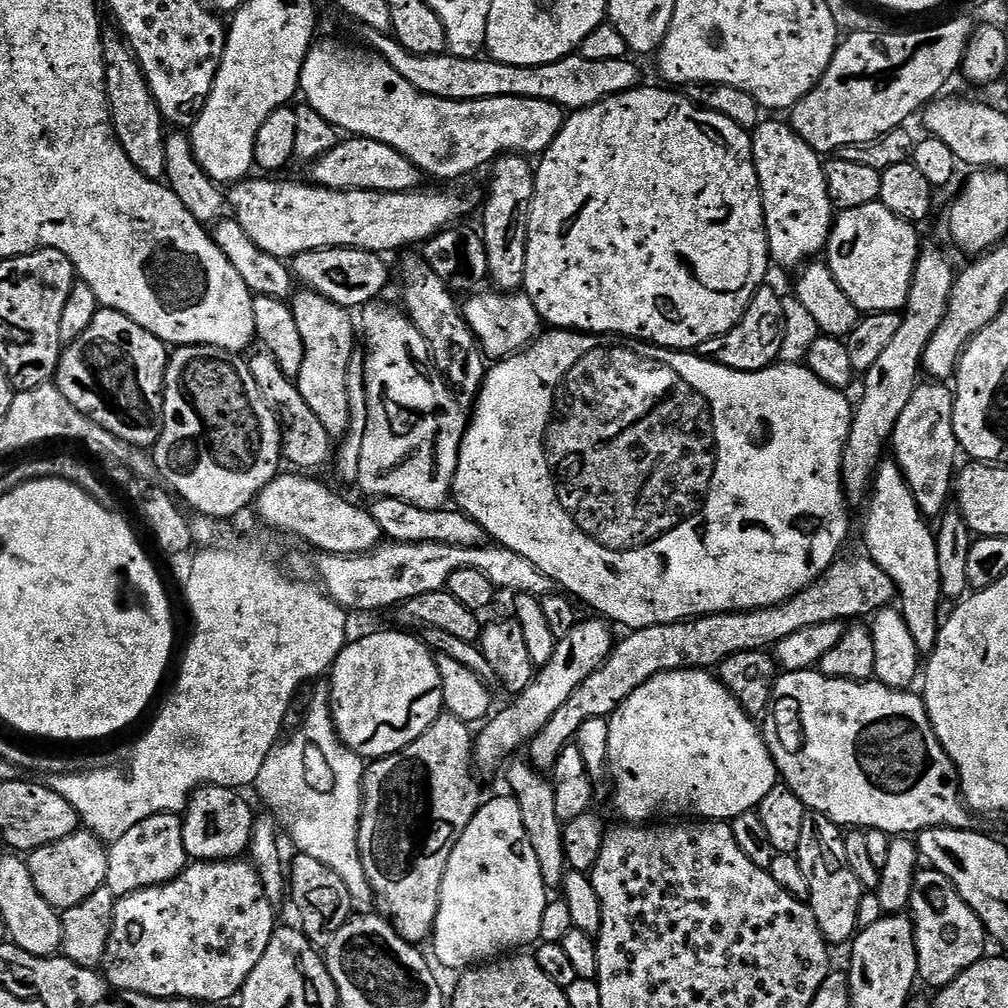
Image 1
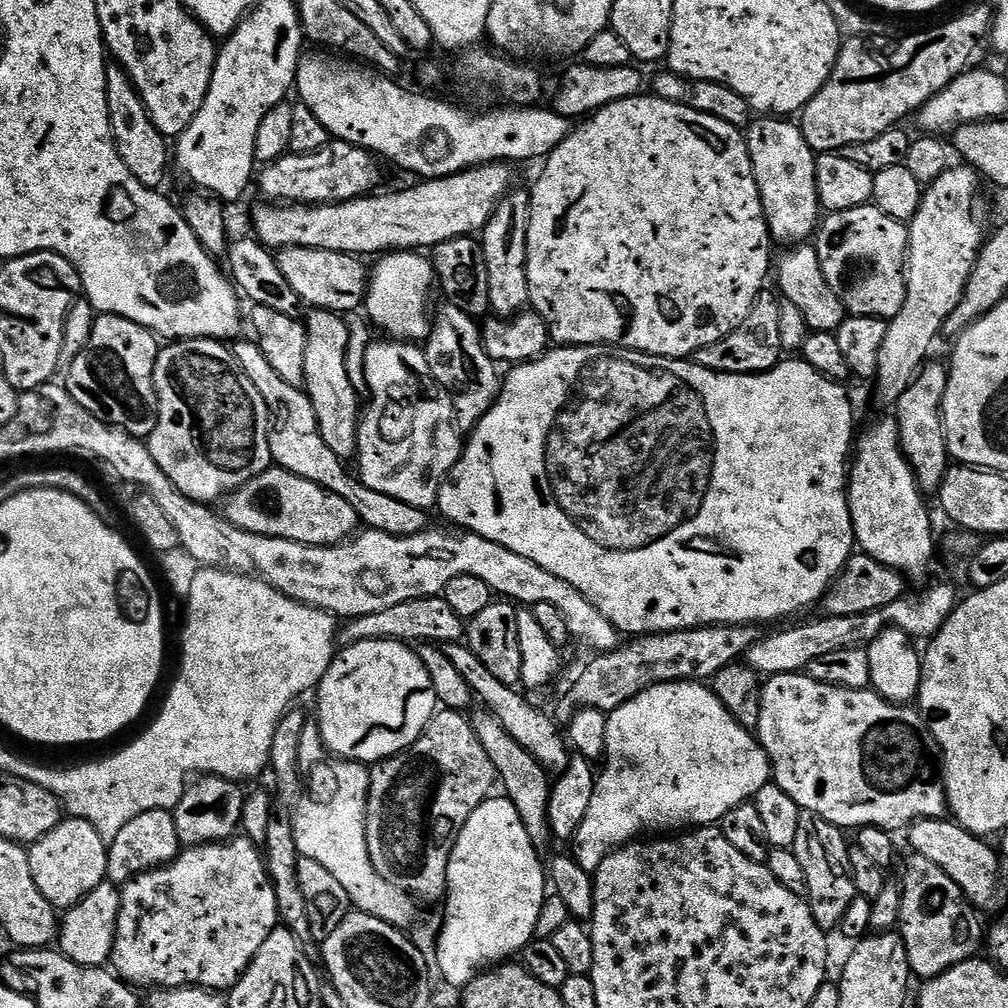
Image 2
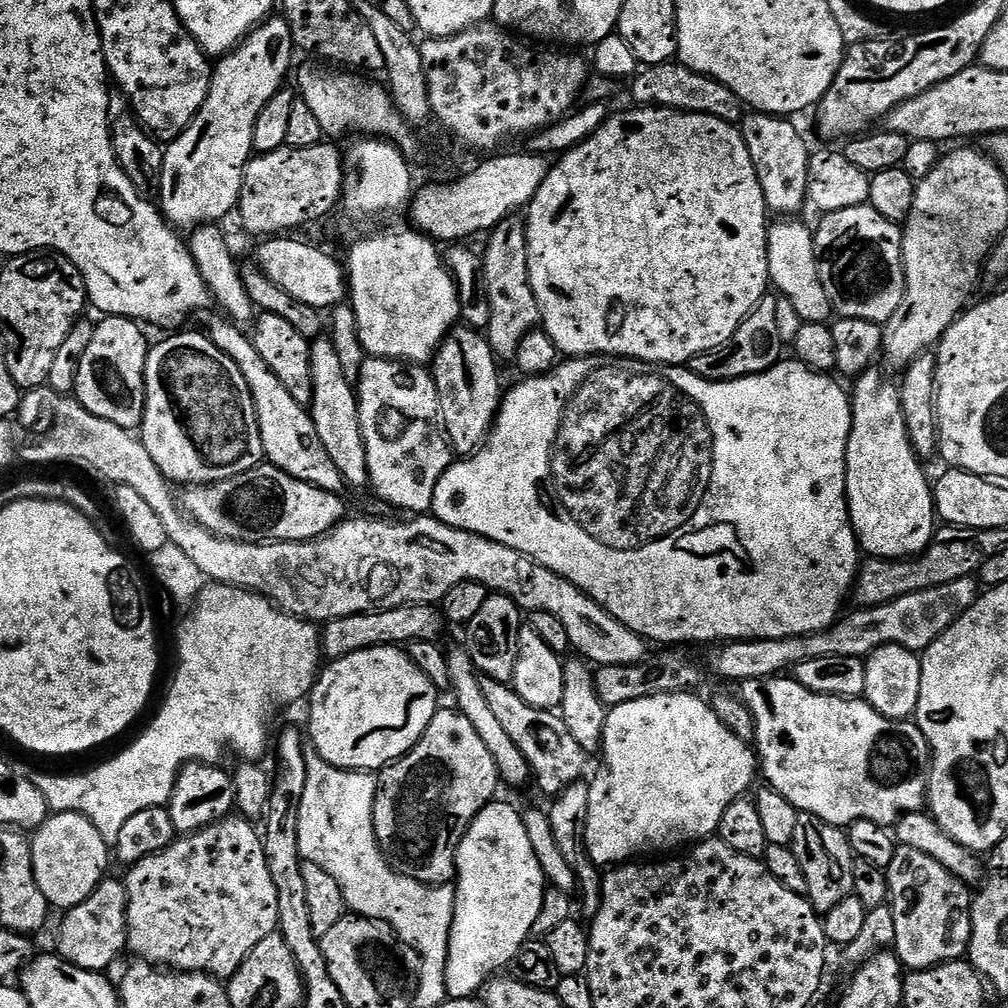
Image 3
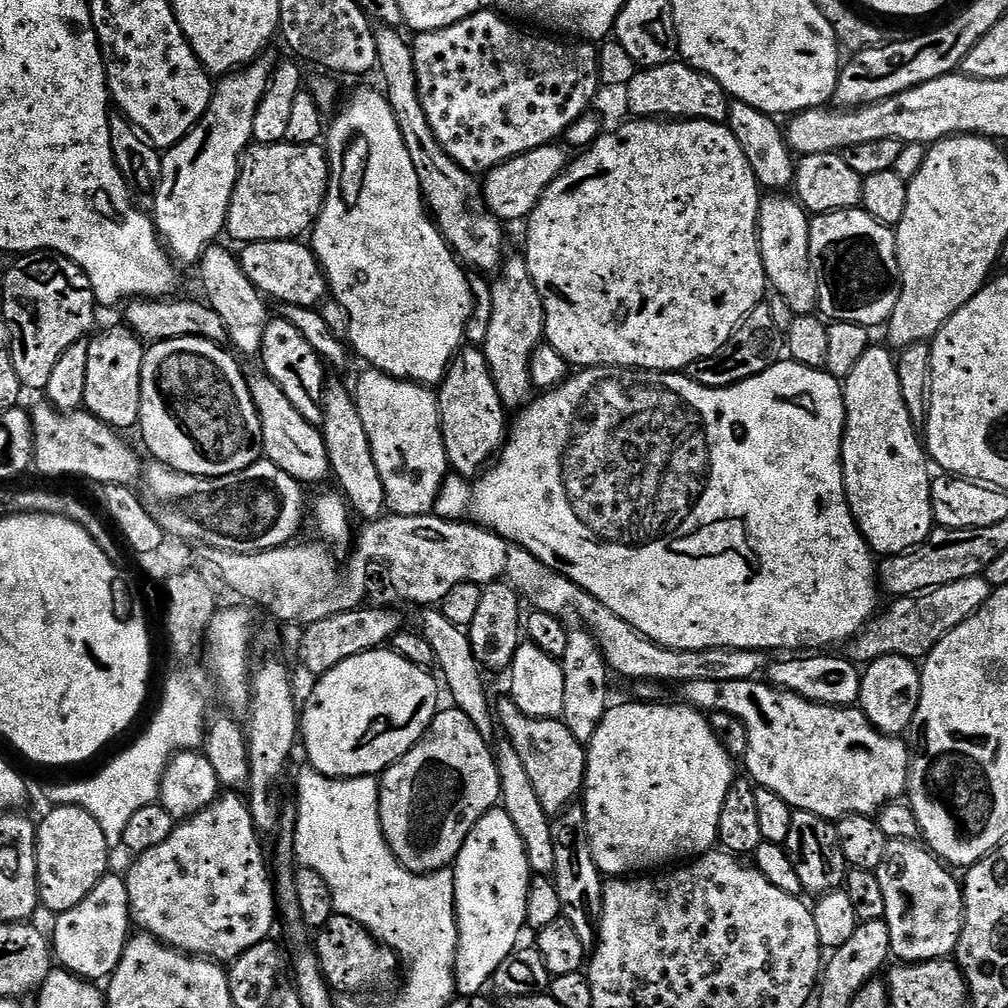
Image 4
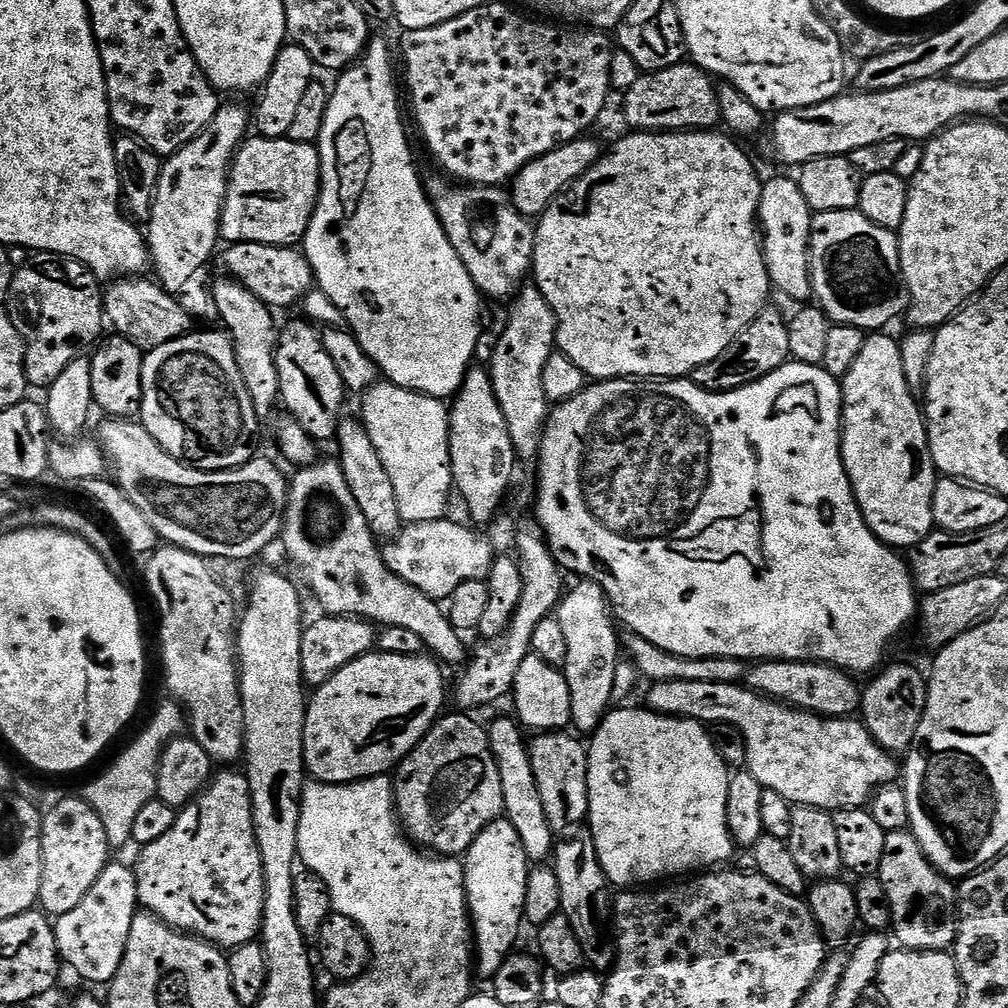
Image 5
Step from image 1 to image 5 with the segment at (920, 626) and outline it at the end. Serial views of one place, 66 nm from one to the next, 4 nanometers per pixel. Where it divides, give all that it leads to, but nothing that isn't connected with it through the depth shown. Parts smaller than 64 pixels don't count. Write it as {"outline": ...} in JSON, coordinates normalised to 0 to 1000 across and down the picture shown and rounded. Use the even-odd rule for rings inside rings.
{"outline":[[[865,331],[858,336],[855,347],[851,347],[851,355],[847,355],[847,363],[843,363],[835,375],[837,411],[833,423],[833,449],[845,483],[845,493],[861,525],[886,546],[904,546],[927,527],[925,495],[931,469],[923,450],[921,423],[914,398],[903,387],[899,371],[895,371],[892,340],[877,332],[881,331]]]}

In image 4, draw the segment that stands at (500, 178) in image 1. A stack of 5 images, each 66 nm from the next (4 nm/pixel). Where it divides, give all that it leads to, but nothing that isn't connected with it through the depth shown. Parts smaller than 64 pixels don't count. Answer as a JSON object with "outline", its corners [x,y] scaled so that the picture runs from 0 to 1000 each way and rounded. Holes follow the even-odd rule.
{"outline":[[[519,253],[507,254],[497,261],[487,279],[486,327],[482,327],[478,348],[486,365],[486,375],[490,379],[490,387],[494,389],[494,395],[499,399],[501,406],[512,407],[525,400],[529,392],[528,352],[534,342],[541,340],[542,334],[538,296],[526,276],[523,257]]]}

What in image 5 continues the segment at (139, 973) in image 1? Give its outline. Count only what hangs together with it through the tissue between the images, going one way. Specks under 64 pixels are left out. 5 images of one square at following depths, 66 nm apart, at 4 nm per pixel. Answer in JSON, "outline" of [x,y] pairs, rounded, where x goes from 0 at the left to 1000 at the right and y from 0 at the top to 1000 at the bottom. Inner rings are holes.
{"outline":[[[234,764],[219,765],[198,789],[178,803],[173,819],[157,835],[142,838],[133,856],[138,900],[175,924],[205,933],[219,942],[251,936],[262,913],[262,856],[252,827],[246,772],[241,765],[230,765]]]}

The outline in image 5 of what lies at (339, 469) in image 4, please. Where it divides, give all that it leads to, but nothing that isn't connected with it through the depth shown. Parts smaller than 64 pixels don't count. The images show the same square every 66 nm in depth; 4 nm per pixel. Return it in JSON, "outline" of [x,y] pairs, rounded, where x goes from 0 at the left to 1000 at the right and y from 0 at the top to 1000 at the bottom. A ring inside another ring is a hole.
{"outline":[[[338,416],[332,429],[332,439],[337,439],[335,459],[343,478],[347,482],[347,490],[355,500],[355,506],[363,512],[369,531],[374,534],[388,534],[397,527],[399,517],[395,510],[395,500],[391,494],[390,483],[383,474],[383,466],[371,446],[371,438],[367,438],[365,428],[356,416]]]}

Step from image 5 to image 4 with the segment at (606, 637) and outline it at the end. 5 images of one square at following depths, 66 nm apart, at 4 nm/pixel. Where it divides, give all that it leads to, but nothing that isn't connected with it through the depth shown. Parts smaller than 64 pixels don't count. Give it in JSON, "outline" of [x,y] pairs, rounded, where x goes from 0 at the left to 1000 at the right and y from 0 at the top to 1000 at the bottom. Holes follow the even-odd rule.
{"outline":[[[582,625],[564,626],[562,637],[562,649],[559,653],[560,672],[562,673],[562,696],[558,715],[565,724],[565,728],[575,738],[583,739],[589,732],[593,720],[597,716],[599,707],[605,701],[603,695],[603,671],[605,664],[595,648],[595,640]]]}

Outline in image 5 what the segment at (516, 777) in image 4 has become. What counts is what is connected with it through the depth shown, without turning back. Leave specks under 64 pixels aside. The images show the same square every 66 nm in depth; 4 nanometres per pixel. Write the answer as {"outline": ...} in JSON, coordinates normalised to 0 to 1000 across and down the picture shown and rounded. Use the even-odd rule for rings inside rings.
{"outline":[[[494,712],[483,721],[484,742],[487,744],[495,772],[498,778],[500,810],[514,823],[514,831],[520,840],[520,848],[525,854],[540,855],[550,845],[550,824],[542,813],[538,795],[531,779],[530,768],[527,764],[527,754],[524,752],[524,740],[517,719],[511,713]]]}

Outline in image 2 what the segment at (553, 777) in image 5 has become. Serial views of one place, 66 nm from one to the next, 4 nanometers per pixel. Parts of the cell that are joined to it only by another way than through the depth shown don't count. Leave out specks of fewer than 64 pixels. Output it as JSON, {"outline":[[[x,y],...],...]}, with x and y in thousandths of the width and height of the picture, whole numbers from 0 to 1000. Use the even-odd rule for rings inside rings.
{"outline":[[[453,637],[447,640],[443,648],[446,657],[450,657],[450,665],[454,665],[454,669],[458,669],[458,673],[462,673],[462,677],[467,681],[471,693],[480,697],[477,699],[492,710],[494,716],[498,716],[500,723],[515,739],[526,744],[536,758],[547,767],[555,768],[563,762],[567,751],[566,745],[557,723],[555,726],[546,711],[520,694],[509,680],[494,677],[494,673],[490,673],[490,669],[486,669],[486,665],[482,665],[482,661],[474,657],[474,649],[467,647],[459,638]]]}

